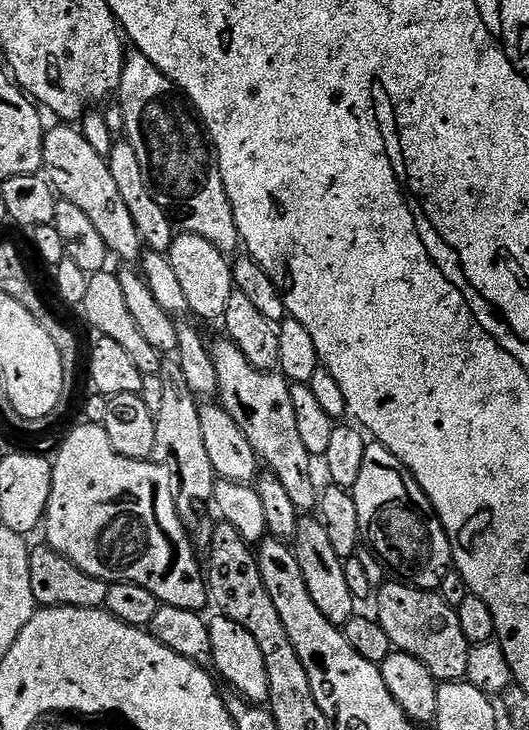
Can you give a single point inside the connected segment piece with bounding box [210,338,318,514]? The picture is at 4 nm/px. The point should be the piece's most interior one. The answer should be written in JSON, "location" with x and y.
{"location":[261,404]}

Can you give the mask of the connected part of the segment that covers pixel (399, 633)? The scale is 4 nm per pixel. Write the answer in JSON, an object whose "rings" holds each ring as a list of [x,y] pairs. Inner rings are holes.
{"rings":[[[403,582],[395,583],[381,584],[374,596],[374,601],[376,600],[374,616],[382,631],[389,636],[391,647],[397,652],[412,655],[418,662],[422,662],[437,682],[463,681],[467,674],[467,656],[470,645],[466,642],[466,634],[462,634],[462,626],[458,626],[456,609],[450,607],[435,591],[414,588]]]}

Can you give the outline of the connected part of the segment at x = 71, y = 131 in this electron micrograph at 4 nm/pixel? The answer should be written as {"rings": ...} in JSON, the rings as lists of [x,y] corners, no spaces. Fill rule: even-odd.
{"rings":[[[49,127],[44,134],[43,175],[63,199],[74,202],[74,206],[79,206],[86,213],[86,218],[94,222],[98,234],[102,234],[102,242],[106,242],[113,257],[139,261],[142,251],[140,235],[134,226],[134,218],[130,218],[130,210],[126,210],[126,202],[122,202],[122,197],[118,195],[118,186],[110,174],[107,159],[98,156],[79,127],[56,127],[60,128]]]}

